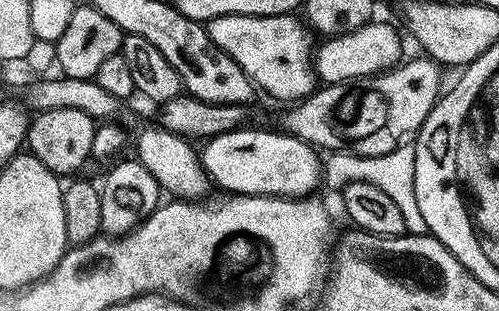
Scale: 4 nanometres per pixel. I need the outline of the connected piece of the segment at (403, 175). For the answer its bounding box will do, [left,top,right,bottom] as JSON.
[326,144,427,236]

